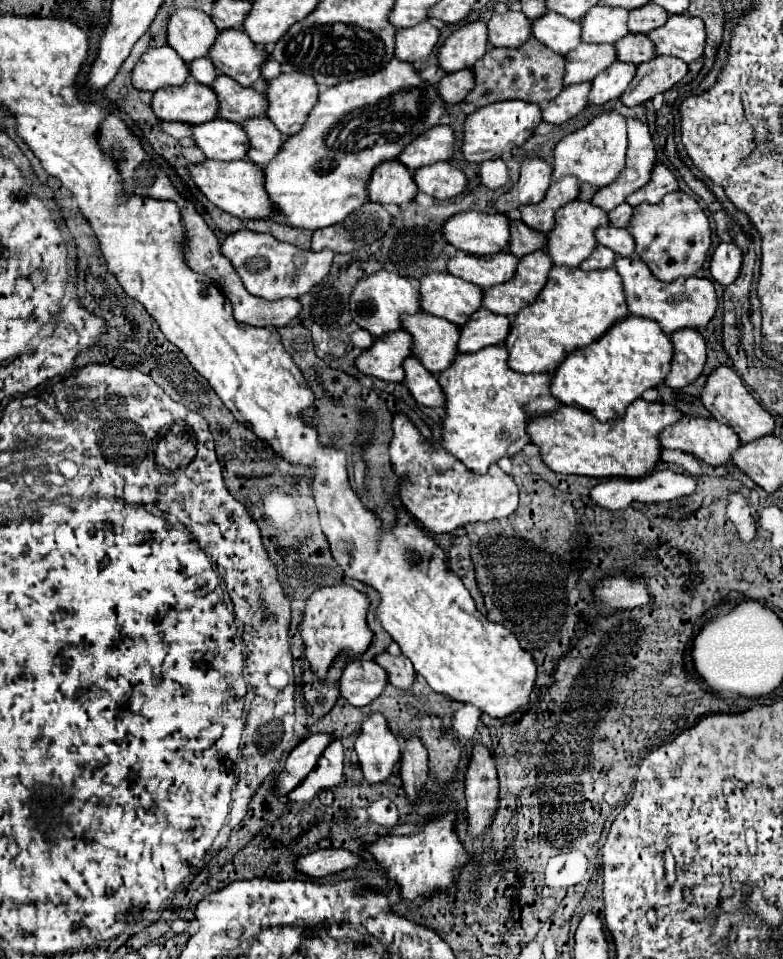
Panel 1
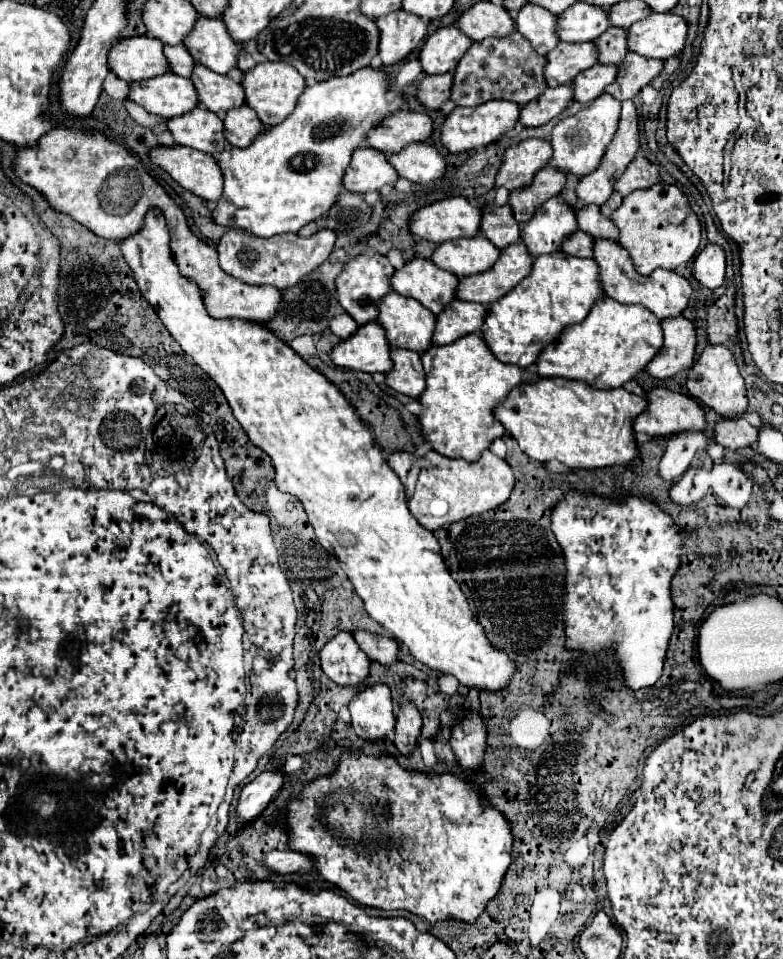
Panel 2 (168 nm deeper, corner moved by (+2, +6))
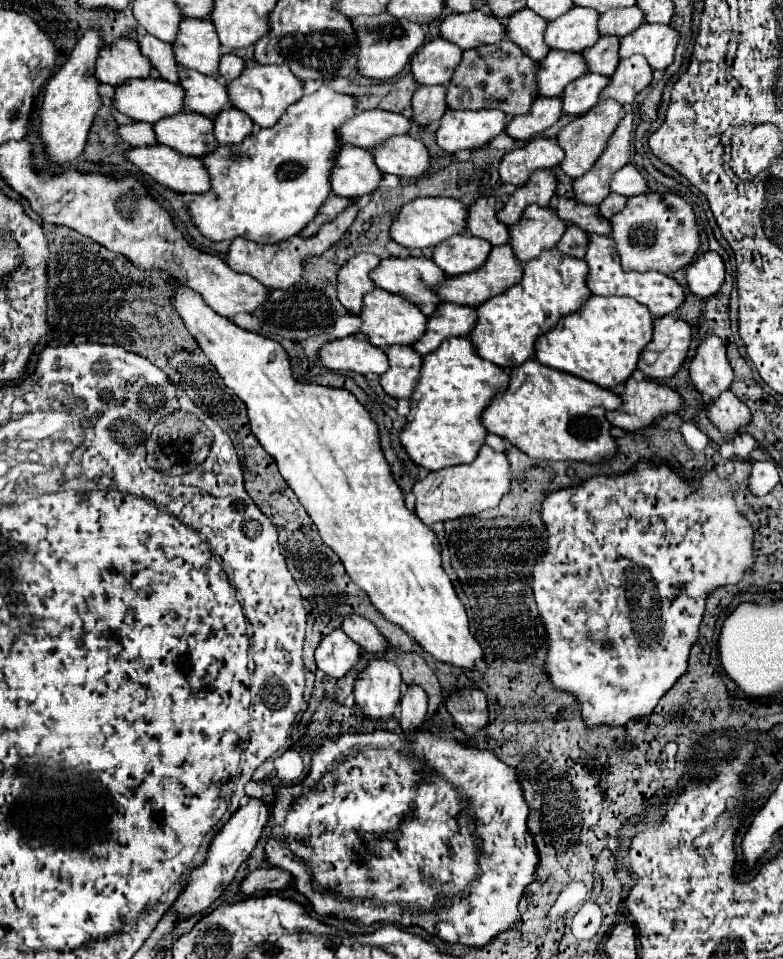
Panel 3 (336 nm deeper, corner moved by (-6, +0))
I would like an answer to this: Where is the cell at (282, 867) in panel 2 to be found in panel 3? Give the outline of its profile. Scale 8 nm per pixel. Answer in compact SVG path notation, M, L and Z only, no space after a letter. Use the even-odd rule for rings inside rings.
M263 866L259 870L253 870L247 874L247 878L241 882L241 894L243 896L251 896L259 890L281 890L287 888L291 884L291 876L287 876L285 872L279 872L275 868Z

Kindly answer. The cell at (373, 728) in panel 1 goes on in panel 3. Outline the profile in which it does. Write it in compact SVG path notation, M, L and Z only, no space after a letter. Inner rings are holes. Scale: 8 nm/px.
M371 660L355 680L355 702L371 720L385 722L401 698L401 674L395 662Z

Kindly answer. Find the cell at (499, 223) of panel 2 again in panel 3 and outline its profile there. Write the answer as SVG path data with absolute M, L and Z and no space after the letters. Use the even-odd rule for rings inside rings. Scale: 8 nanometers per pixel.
M481 196L467 208L467 230L487 240L493 246L501 246L509 242L507 226L497 220L497 210L503 206L503 202L495 196Z

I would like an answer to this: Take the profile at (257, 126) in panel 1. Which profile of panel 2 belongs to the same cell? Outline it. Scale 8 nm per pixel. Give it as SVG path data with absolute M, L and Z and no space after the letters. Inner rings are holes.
M245 104L235 110L229 110L223 122L225 122L225 138L235 148L247 148L265 130L255 110L251 110Z

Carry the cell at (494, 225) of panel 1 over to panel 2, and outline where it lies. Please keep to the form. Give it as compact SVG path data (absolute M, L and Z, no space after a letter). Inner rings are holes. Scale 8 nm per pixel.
M453 196L417 210L415 216L411 216L411 232L435 244L475 238L481 234L481 218L481 208L461 196Z

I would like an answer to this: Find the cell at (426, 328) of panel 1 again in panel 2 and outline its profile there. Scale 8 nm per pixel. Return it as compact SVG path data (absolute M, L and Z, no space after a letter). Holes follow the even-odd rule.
M397 292L387 294L387 298L379 302L377 322L385 326L391 348L407 348L423 354L433 346L437 316L413 298Z

